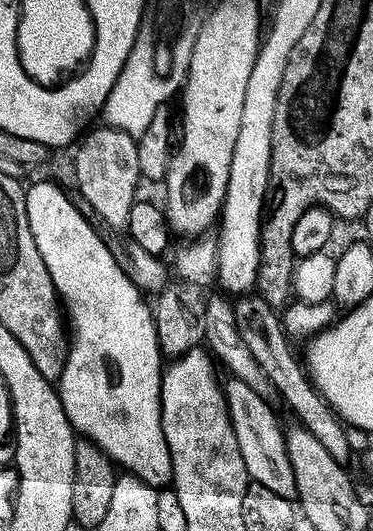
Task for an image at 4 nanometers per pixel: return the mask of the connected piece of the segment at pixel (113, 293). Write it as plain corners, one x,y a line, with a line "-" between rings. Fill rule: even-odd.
35,183
28,186
25,191
27,197
27,216
29,217
29,229
33,233
33,241
37,241
37,253
41,253
41,261
45,261
45,269
49,269
49,277
53,277
53,285
61,300
62,310
69,320
69,346
67,348
67,364
61,373
57,384
59,400
63,411
71,422
71,426
80,436
94,441
94,443
108,455
112,463
118,465
124,472
133,474
141,481
145,481
151,487
163,489
172,482
171,454
169,445
165,441
165,433
161,425
161,405
159,404
159,384
161,372
165,367
165,356
159,350
159,338
155,328
155,317
149,303
146,303
144,292
140,291
132,281
130,274
125,270
124,264
115,260
115,255
103,244
103,239
91,228
91,223
71,204
71,199
55,183

